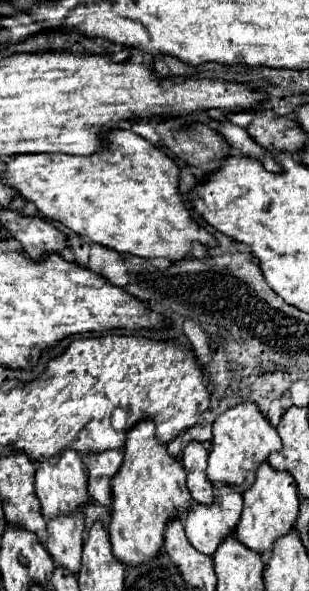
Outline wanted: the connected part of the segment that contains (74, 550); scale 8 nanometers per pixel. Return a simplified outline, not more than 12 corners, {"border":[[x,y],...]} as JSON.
{"border":[[83,513],[47,521],[45,545],[55,565],[77,573]]}

